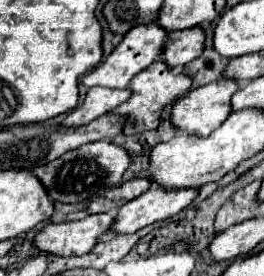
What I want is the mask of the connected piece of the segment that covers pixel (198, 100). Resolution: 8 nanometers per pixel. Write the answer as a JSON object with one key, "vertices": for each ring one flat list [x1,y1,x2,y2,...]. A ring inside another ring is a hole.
{"vertices":[[218,79,188,91,174,103,172,123,196,135,210,135,232,113,230,97,238,87,240,83,234,83,234,79]]}

